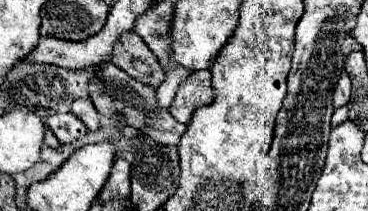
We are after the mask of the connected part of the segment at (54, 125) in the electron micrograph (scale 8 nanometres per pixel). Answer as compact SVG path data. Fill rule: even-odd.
M57 113L47 117L47 127L61 143L73 143L87 133L87 127L73 113Z

